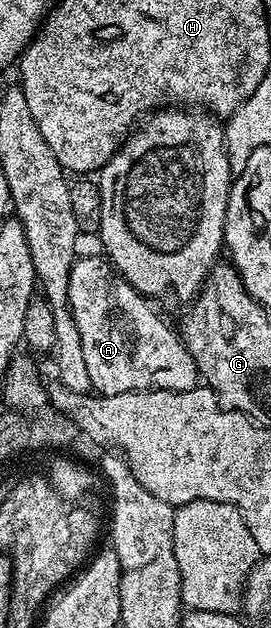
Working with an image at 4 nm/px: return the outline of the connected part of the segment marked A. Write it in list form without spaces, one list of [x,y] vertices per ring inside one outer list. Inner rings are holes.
[[[86,255],[78,257],[71,265],[70,280],[68,281],[68,301],[71,307],[72,317],[75,319],[76,329],[80,333],[80,342],[83,345],[84,360],[88,367],[88,376],[91,378],[91,385],[99,396],[119,395],[120,393],[128,393],[129,391],[190,391],[193,387],[199,386],[200,376],[198,366],[194,364],[194,359],[190,355],[185,343],[182,342],[179,332],[174,331],[153,311],[151,300],[147,296],[141,295],[131,283],[127,283],[121,278],[113,266],[105,258],[97,259],[94,255]]]

